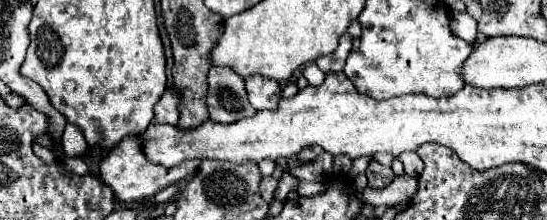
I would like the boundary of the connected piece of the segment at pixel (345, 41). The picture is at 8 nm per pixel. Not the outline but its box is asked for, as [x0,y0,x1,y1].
[316,33,352,73]

